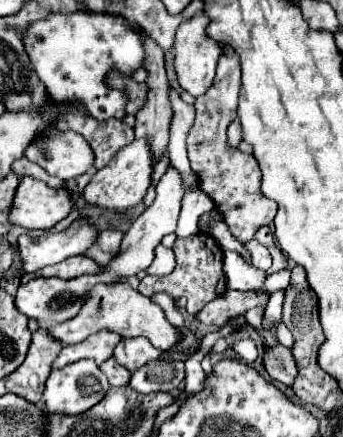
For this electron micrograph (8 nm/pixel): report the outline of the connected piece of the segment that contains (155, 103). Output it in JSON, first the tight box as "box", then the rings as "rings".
{"box":[131,25,173,165],"rings":[[[131,25],[133,29],[137,29],[143,35],[143,49],[147,53],[147,57],[143,59],[143,67],[147,71],[147,101],[143,103],[143,107],[135,113],[135,137],[141,139],[145,137],[149,141],[151,147],[151,155],[153,155],[153,165],[157,165],[161,161],[161,155],[167,151],[169,145],[169,127],[171,127],[171,119],[173,119],[173,107],[169,101],[169,81],[165,77],[165,67],[163,67],[163,49],[143,33],[143,29],[139,29],[137,25]]]}

